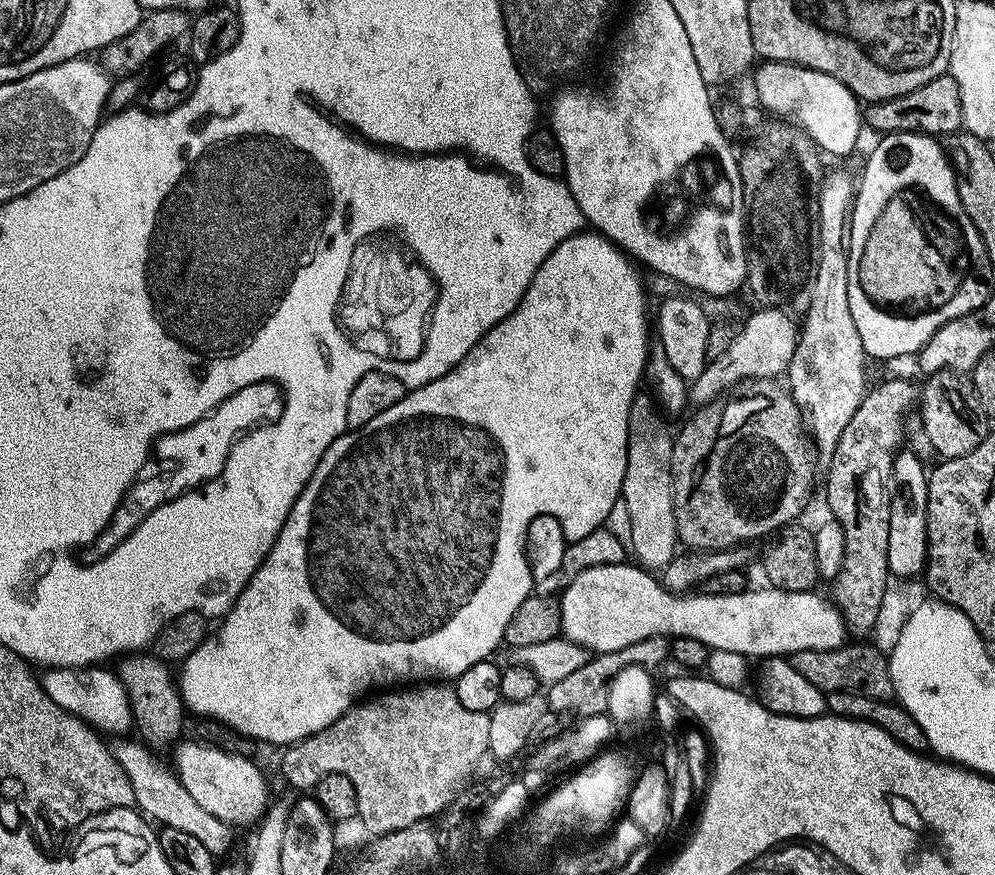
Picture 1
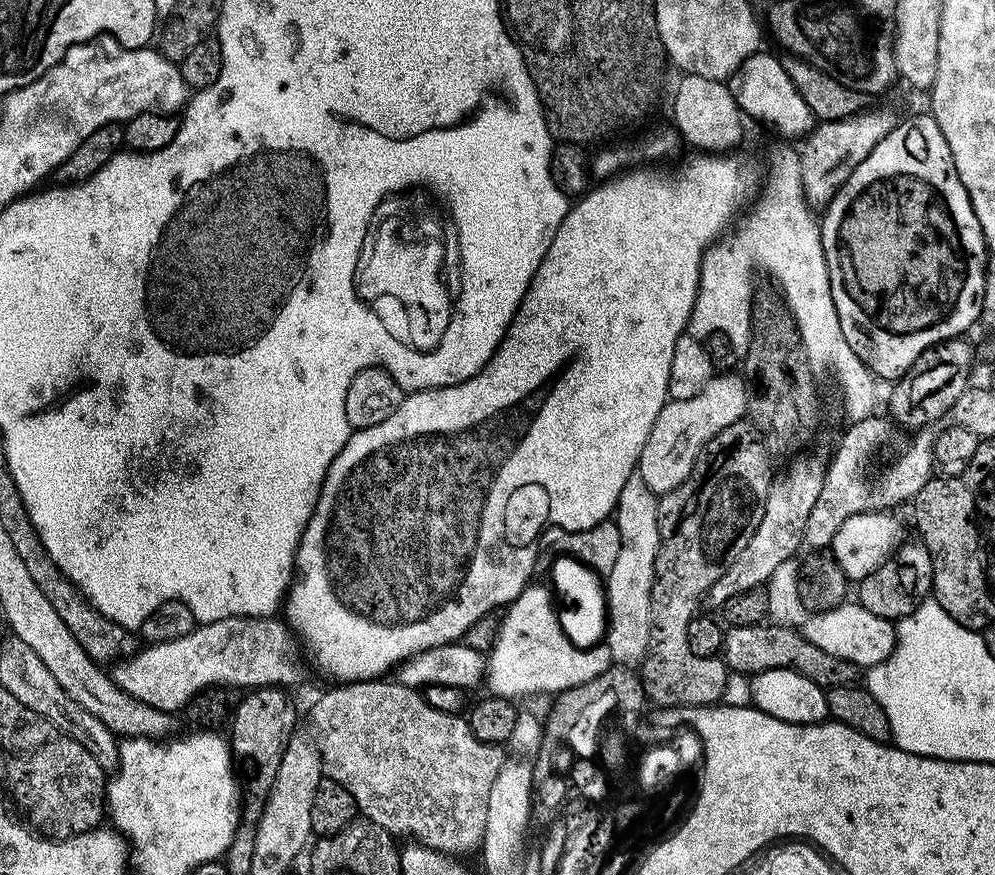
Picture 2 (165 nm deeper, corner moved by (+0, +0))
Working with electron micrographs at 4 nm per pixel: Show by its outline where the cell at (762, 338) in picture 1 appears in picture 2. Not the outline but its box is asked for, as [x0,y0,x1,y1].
[639,372,749,496]

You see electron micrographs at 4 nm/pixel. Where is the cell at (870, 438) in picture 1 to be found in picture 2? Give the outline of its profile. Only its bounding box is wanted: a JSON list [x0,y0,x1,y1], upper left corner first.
[888,338,974,430]

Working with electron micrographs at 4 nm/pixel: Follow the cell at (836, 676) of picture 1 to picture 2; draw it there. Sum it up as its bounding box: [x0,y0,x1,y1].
[722,622,858,690]

